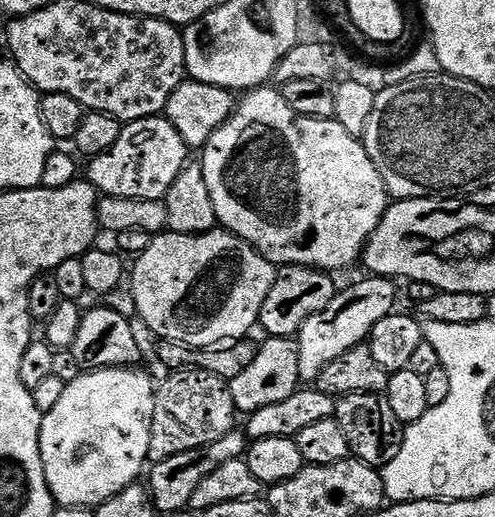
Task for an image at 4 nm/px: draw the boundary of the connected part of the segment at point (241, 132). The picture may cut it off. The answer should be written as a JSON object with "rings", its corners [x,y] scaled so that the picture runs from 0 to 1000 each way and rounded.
{"rings":[[[525,168],[489,182],[487,193],[477,201],[475,217],[465,230],[430,261],[406,290],[406,317],[414,331],[414,354],[422,360],[422,377],[430,385],[430,408],[438,408],[442,435],[461,451],[477,451],[491,466],[501,466],[515,484],[535,501],[543,501],[558,516],[576,513],[622,513],[628,520],[655,524],[679,524],[677,520],[701,520],[715,505],[723,507],[733,495],[733,482],[749,464],[754,447],[770,431],[786,395],[786,375],[778,354],[770,346],[770,331],[745,308],[731,271],[715,265],[679,230],[624,230],[600,222],[592,207],[556,168]]]}

